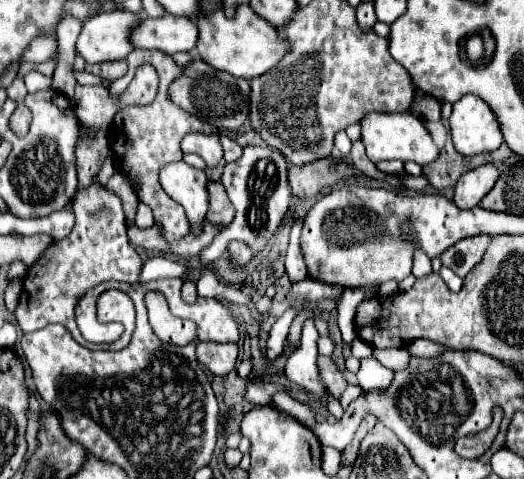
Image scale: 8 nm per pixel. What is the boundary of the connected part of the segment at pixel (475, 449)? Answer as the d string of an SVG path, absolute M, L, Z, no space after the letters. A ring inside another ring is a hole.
M493 408L493 424L477 434L469 434L457 440L457 450L463 458L479 458L493 442L493 438L499 432L499 422L503 418L503 410L501 408Z

